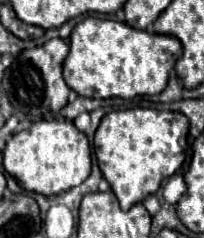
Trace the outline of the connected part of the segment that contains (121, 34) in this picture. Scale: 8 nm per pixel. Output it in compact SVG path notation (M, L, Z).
M86 17L70 35L70 53L64 59L64 79L70 89L82 97L132 99L136 95L162 93L168 75L182 55L182 45L176 37L136 31L128 23Z

